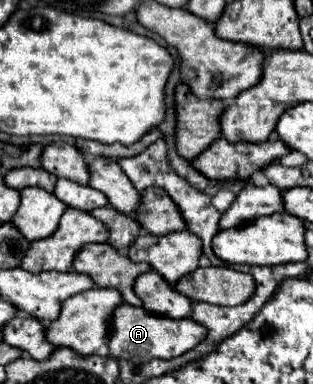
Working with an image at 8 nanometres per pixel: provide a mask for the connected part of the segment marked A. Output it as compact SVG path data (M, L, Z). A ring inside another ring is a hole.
M122 302L122 304L118 304L118 308L114 308L112 318L110 318L110 338L108 338L110 352L108 352L108 356L132 360L132 364L144 364L154 358L170 360L170 358L182 356L184 352L198 346L200 340L204 340L204 336L206 336L206 330L190 318L172 320L172 318L164 318L164 316L152 316L152 314L144 312L142 308L134 308L134 306Z

